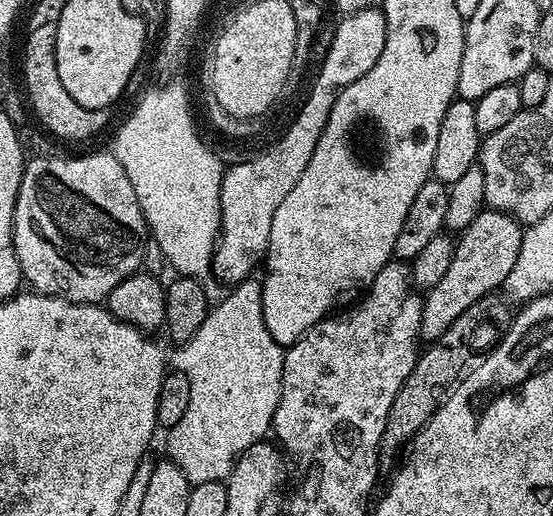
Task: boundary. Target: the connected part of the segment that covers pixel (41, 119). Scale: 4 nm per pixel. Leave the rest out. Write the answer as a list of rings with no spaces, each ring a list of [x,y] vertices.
[[[56,24],[29,28],[27,34],[29,37],[25,40],[25,61],[21,64],[21,72],[25,75],[25,92],[29,95],[29,104],[38,122],[61,140],[89,140],[96,132],[103,131],[109,124],[110,109],[79,106],[79,102],[67,94],[59,78]]]

